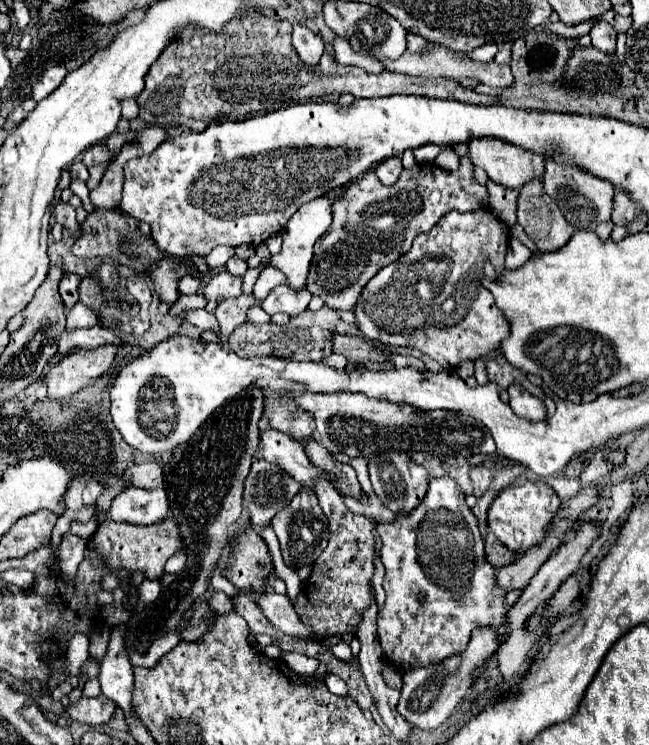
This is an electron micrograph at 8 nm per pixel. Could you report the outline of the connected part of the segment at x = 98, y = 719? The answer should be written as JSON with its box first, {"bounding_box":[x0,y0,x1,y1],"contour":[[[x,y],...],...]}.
{"bounding_box":[65,694,115,728],"contour":[[[103,694],[95,696],[95,698],[81,696],[77,702],[65,706],[65,714],[71,720],[77,720],[77,722],[83,722],[83,724],[89,724],[95,728],[107,724],[111,720],[113,712],[115,712],[115,702],[111,702]]]}

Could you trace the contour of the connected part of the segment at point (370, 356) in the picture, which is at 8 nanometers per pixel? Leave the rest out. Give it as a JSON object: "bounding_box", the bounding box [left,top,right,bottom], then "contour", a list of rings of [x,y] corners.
{"bounding_box":[333,334,387,364],"contour":[[[335,334],[333,336],[335,352],[345,354],[349,362],[353,364],[365,364],[365,362],[385,362],[387,354],[381,350],[375,350],[369,342],[357,336],[345,336],[345,334]]]}

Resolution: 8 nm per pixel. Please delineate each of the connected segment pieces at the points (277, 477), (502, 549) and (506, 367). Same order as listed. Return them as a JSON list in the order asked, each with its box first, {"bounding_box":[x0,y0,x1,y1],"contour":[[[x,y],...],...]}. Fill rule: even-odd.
[{"bounding_box":[243,458,303,528],"contour":[[[255,458],[243,492],[243,506],[249,512],[251,524],[259,528],[269,526],[271,518],[287,508],[301,488],[303,486],[279,466]]]},{"bounding_box":[485,536,515,568],"contour":[[[495,536],[485,538],[485,552],[487,552],[487,560],[495,568],[501,568],[501,566],[509,564],[511,560],[515,560],[515,552],[507,550],[507,546],[503,546]]]},{"bounding_box":[485,356,543,400],"contour":[[[497,356],[497,358],[489,360],[489,362],[485,362],[485,366],[487,366],[489,382],[495,382],[499,388],[507,388],[511,384],[519,384],[519,386],[523,386],[525,390],[529,390],[531,394],[535,394],[535,396],[539,396],[543,400],[543,390],[537,388],[537,386],[533,386],[527,380],[527,376],[521,370],[513,368],[503,356]]]}]

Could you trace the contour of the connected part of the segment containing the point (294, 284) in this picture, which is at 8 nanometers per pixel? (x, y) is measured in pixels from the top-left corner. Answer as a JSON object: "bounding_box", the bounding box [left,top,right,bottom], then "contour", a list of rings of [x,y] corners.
{"bounding_box":[269,190,341,292],"contour":[[[333,190],[329,192],[329,196],[317,198],[309,204],[303,204],[287,222],[287,228],[283,228],[283,248],[279,254],[271,256],[269,264],[277,266],[277,268],[287,268],[287,278],[291,278],[291,288],[295,292],[299,292],[305,286],[307,274],[309,274],[309,264],[313,258],[313,244],[319,240],[319,236],[329,228],[331,224],[331,204],[335,202],[335,198],[339,198],[341,192]]]}

